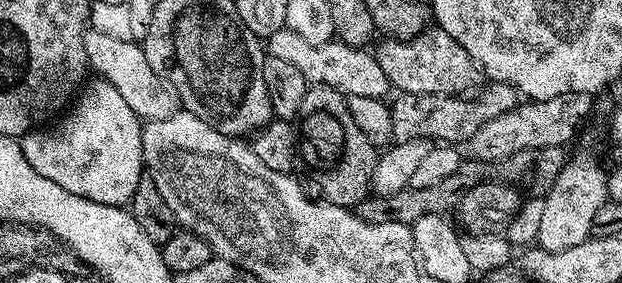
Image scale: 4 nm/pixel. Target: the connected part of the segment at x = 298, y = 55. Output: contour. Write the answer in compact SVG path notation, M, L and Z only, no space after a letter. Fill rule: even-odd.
M284 28L268 38L268 53L271 57L285 59L287 63L299 68L310 85L324 85L349 96L364 95L365 98L385 98L386 93L392 89L390 80L381 70L373 52L356 45L345 45L337 39L323 45L313 45L296 35L296 31Z

